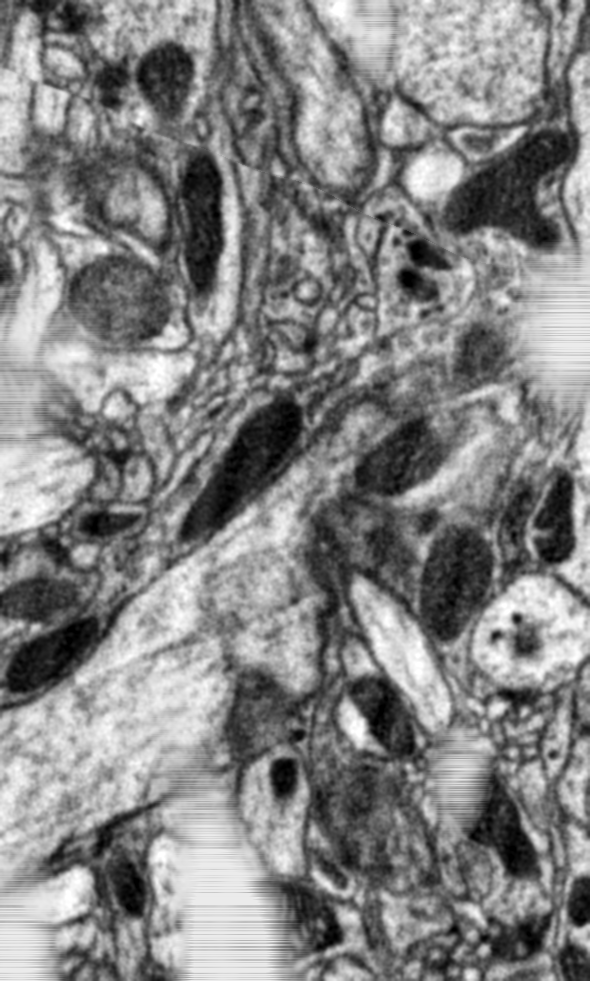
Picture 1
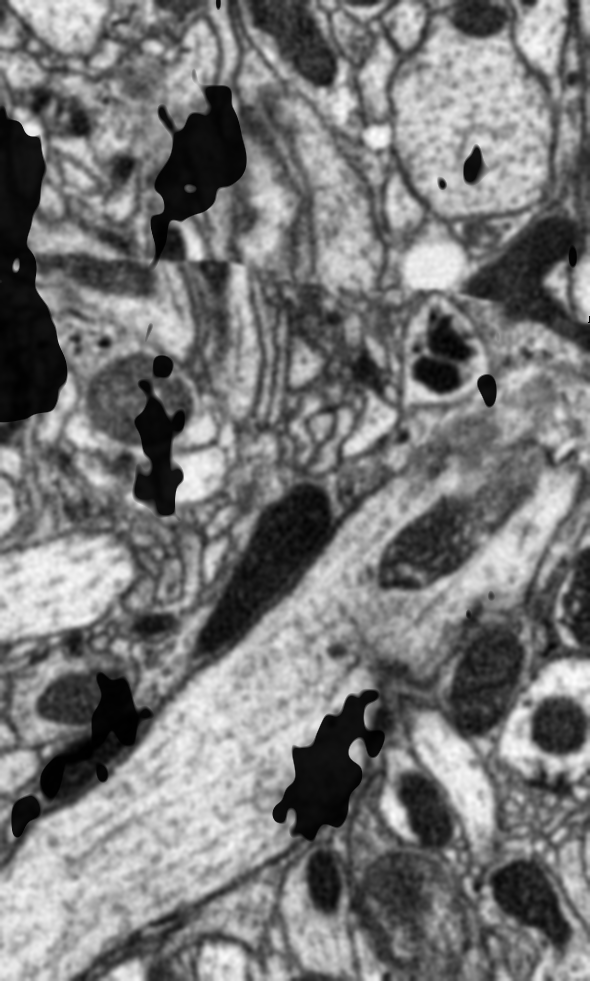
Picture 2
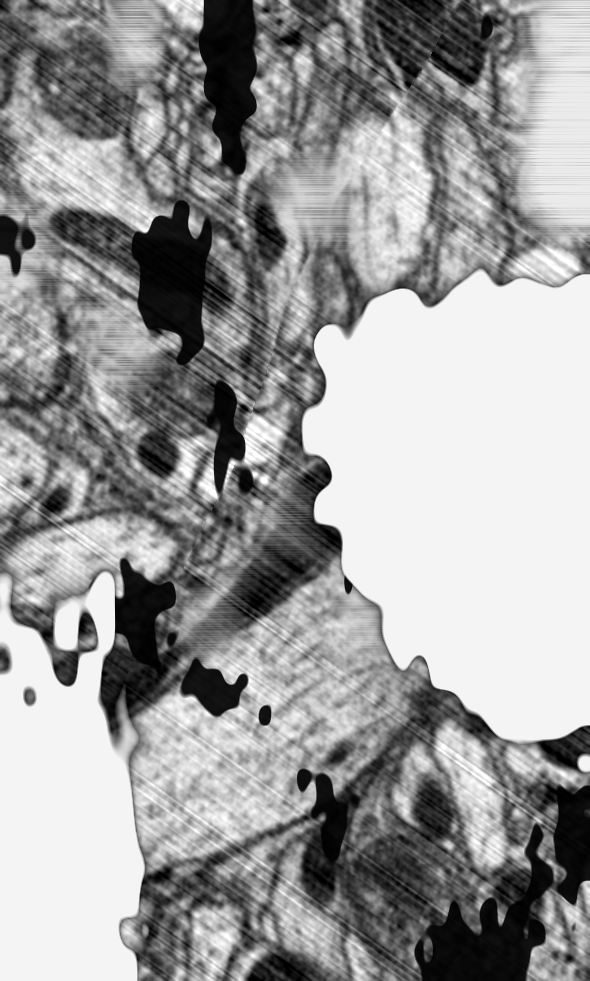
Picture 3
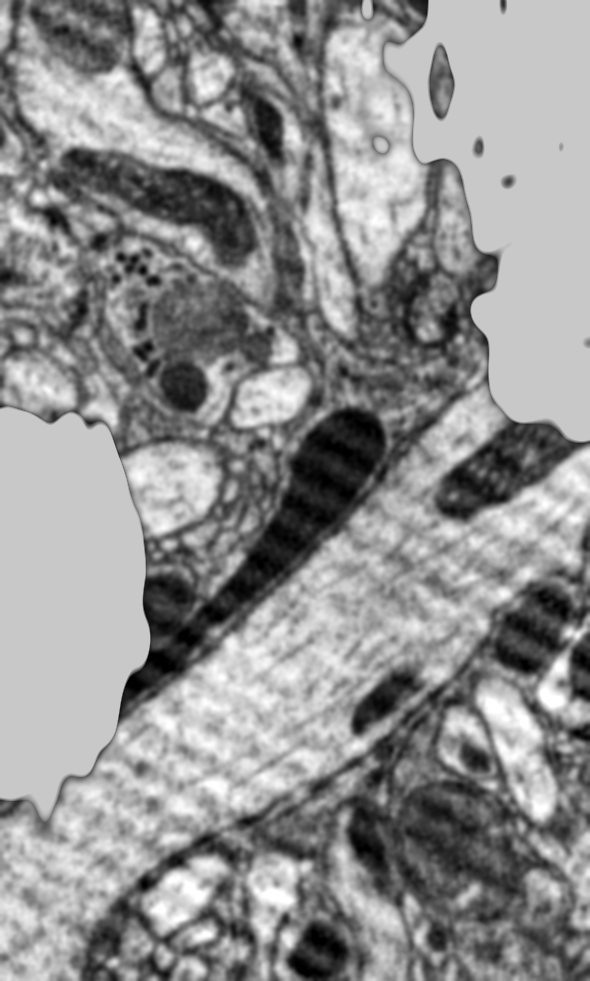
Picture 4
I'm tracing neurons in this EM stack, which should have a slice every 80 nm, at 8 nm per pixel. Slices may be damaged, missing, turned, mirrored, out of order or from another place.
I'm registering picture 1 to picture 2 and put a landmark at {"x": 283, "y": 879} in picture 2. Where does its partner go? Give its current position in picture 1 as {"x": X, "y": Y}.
{"x": 243, "y": 786}

